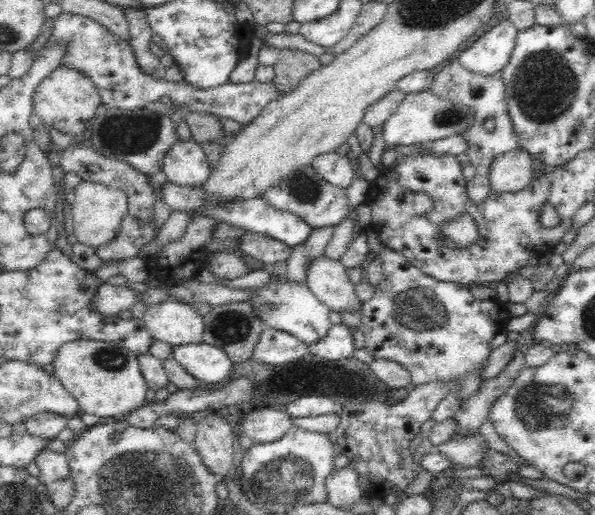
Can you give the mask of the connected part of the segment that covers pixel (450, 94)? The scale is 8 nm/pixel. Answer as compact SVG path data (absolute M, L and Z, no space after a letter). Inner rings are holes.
M455 57L453 61L443 66L435 74L428 92L439 95L441 99L449 100L457 105L465 105L473 110L473 126L469 126L465 132L460 134L469 143L469 148L467 148L465 154L469 158L469 165L476 170L473 178L466 179L466 191L475 204L483 202L491 192L488 173L491 162L494 162L499 154L504 154L511 150L519 151L522 148L518 142L517 133L513 129L513 122L509 117L504 83L498 75L472 74Z

